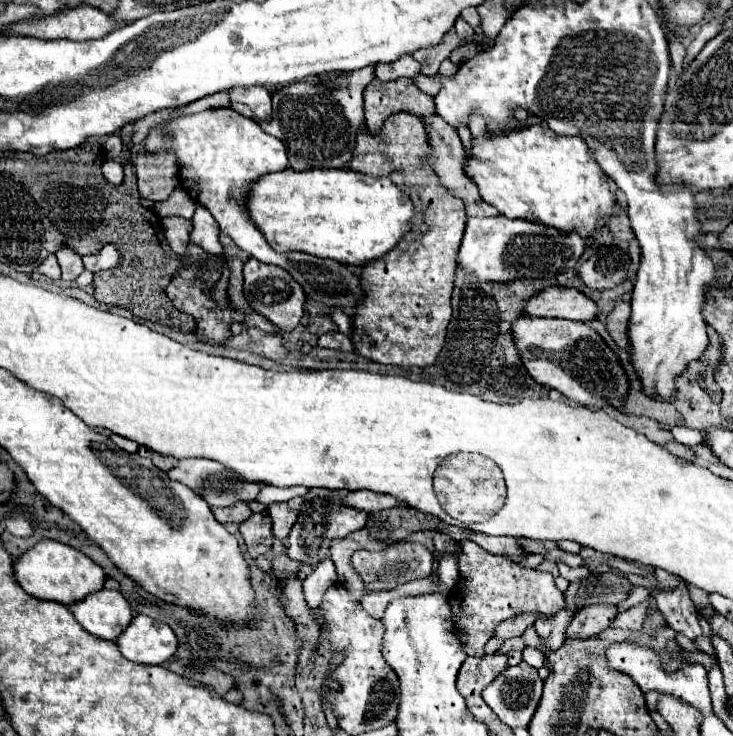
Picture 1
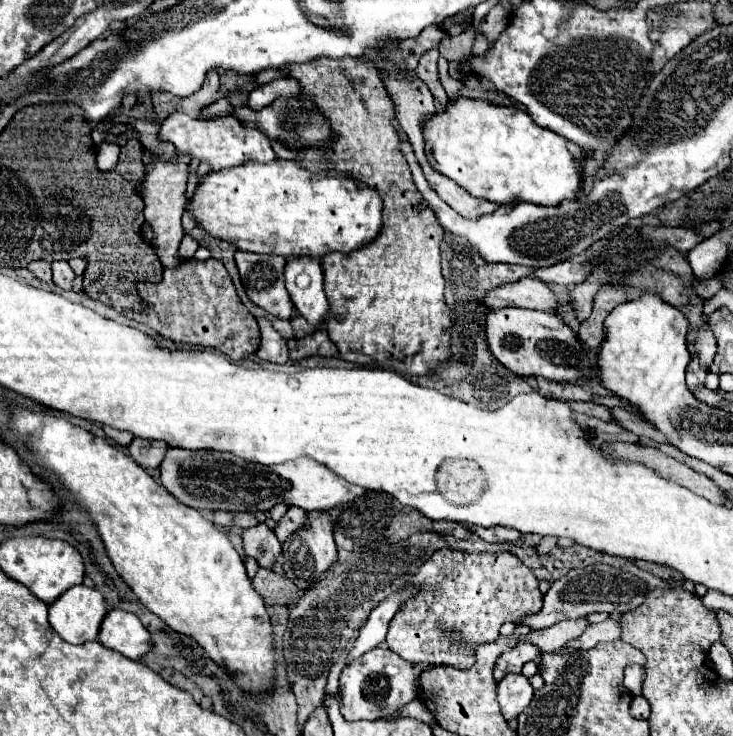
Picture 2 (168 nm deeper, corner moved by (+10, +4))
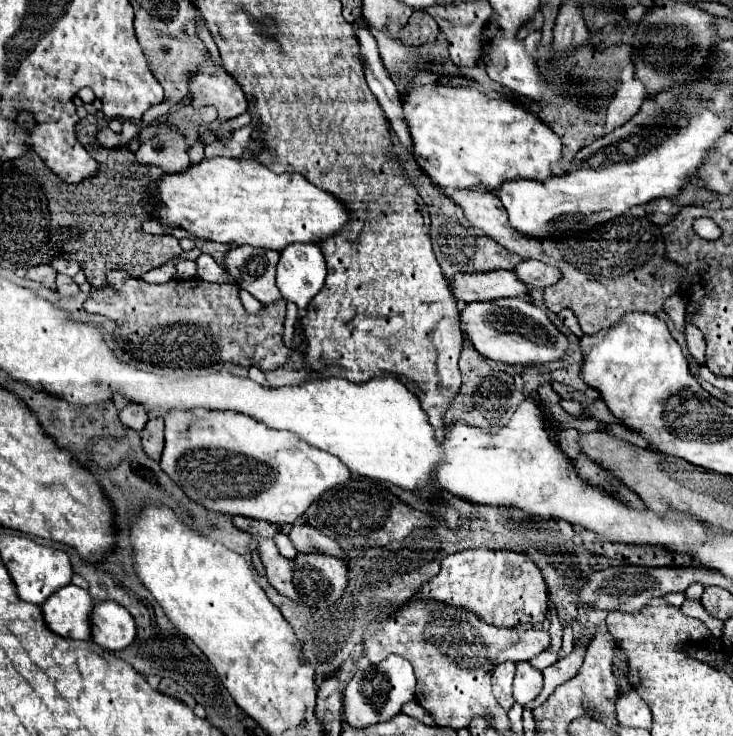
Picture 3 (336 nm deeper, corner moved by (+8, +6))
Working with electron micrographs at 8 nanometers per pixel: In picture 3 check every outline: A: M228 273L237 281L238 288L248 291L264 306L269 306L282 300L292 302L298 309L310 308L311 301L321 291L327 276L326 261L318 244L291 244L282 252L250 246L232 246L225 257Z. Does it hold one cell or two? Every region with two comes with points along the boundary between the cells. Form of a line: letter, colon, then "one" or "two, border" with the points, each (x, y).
A: two, border (280, 252), (275, 268), (275, 283), (284, 299)

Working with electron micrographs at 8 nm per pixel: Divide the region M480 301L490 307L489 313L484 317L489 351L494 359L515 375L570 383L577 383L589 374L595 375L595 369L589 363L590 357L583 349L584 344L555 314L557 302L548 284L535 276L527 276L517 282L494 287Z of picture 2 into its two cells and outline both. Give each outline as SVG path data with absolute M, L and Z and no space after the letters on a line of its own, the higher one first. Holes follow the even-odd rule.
M527 276L517 282L504 283L504 286L494 287L480 298L483 305L492 309L519 307L538 311L554 312L557 302L548 284Z
M506 307L503 309L492 309L484 317L485 337L489 351L493 354L503 367L520 375L523 378L535 376L544 377L551 381L566 381L577 383L584 376L595 375L595 369L590 366L590 357L584 351L584 344L580 338L573 334L569 326L561 321L555 312L538 311L519 307Z

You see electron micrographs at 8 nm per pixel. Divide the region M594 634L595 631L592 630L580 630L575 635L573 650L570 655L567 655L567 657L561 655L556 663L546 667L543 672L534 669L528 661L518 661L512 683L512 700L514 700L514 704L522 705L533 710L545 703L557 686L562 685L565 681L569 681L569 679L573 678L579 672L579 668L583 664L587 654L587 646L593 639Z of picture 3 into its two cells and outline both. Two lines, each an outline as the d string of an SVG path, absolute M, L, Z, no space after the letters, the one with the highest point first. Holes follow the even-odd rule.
M580 630L575 635L573 650L570 655L567 655L567 657L561 655L556 663L544 669L542 672L544 678L543 690L541 690L537 698L525 706L526 708L533 710L540 707L541 704L547 701L547 698L551 696L557 686L569 681L579 672L579 668L587 654L587 646L593 639L594 634L595 631L592 630Z
M518 661L512 683L514 704L526 706L539 696L543 690L542 671L534 669L528 661Z

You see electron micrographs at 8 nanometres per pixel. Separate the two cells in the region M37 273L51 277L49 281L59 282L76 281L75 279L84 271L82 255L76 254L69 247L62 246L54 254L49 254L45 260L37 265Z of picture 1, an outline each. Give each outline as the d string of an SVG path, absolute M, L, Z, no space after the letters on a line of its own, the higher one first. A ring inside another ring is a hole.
M62 246L54 254L62 271L60 277L61 283L64 281L67 281L67 283L76 281L75 279L78 277L78 275L84 271L82 255L76 254L75 251L66 246Z
M49 254L45 260L42 260L37 265L37 273L43 273L43 275L47 275L47 277L51 277L49 281L51 282L59 282L62 271L60 269L60 265L55 254Z

